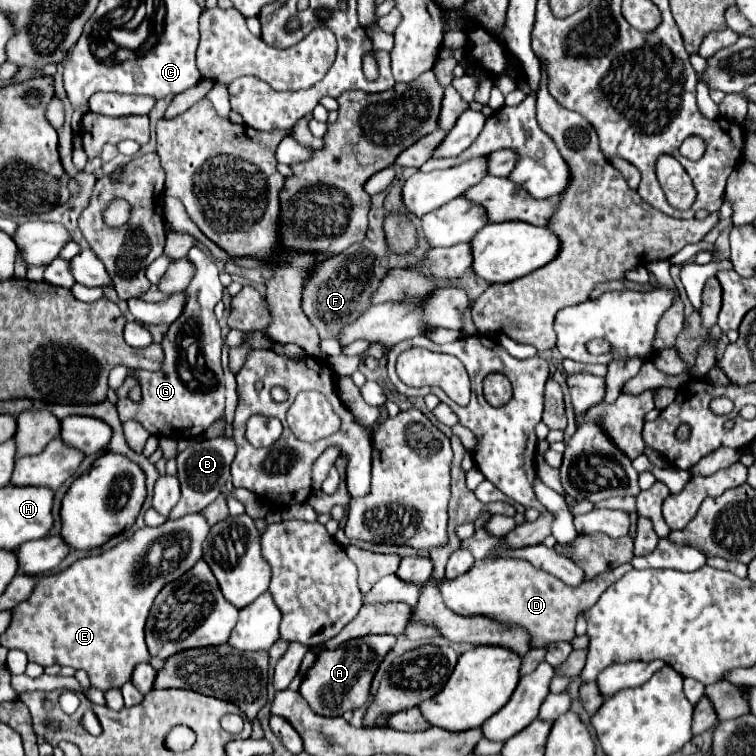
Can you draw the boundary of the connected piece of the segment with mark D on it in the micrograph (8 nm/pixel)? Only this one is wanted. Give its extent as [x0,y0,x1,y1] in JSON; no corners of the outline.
[436,559,633,647]

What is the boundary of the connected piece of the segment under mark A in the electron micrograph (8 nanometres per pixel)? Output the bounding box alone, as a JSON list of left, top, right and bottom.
[300,635,396,717]

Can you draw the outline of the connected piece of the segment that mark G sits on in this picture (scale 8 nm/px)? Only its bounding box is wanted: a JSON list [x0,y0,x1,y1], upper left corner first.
[116,247,226,439]

